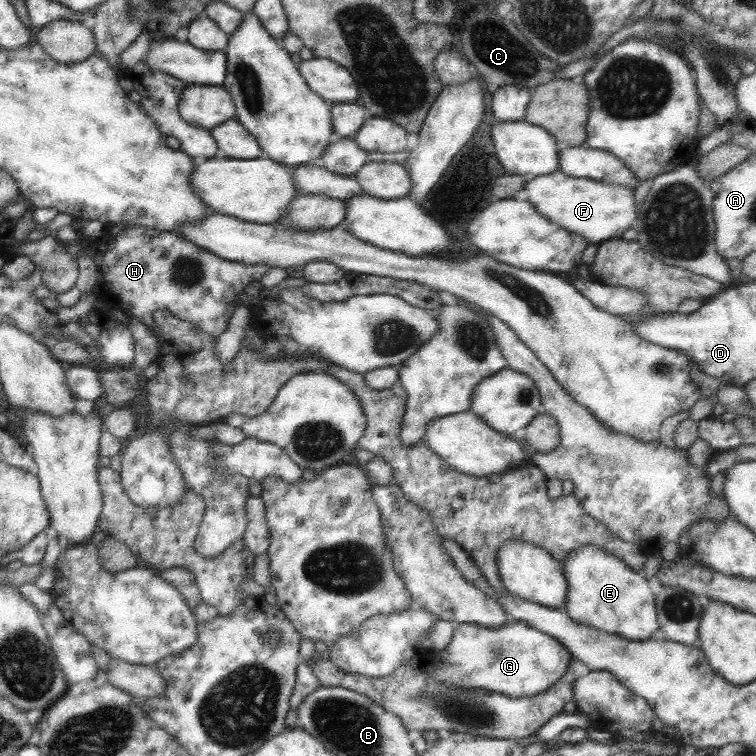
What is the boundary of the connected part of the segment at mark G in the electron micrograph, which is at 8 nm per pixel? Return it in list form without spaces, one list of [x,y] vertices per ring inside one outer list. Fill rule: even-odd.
[[[522,621],[506,622],[495,629],[474,623],[460,623],[453,630],[448,646],[439,654],[439,662],[431,666],[433,679],[438,682],[449,687],[482,689],[514,698],[531,697],[548,690],[566,674],[572,661],[571,654],[553,636]]]

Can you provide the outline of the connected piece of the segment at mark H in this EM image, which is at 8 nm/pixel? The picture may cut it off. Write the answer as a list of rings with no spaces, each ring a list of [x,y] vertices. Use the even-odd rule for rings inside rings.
[[[128,225],[120,234],[113,236],[106,231],[94,241],[94,247],[100,251],[96,258],[95,292],[100,300],[112,305],[130,317],[136,317],[151,329],[154,327],[155,311],[168,311],[172,316],[189,322],[196,330],[208,336],[220,336],[229,323],[239,296],[247,284],[259,281],[271,268],[270,265],[245,265],[220,258],[208,250],[184,239],[178,232],[157,231],[146,226]]]

